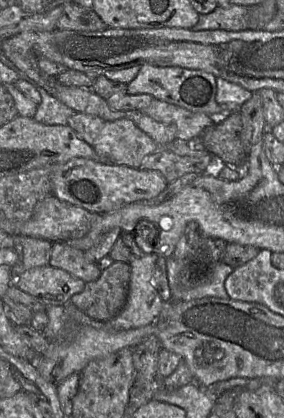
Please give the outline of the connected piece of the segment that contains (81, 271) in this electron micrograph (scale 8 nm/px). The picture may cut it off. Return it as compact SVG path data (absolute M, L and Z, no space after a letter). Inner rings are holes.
M66 242L53 243L49 265L65 270L85 283L96 281L101 275L96 263L86 260L83 251Z

